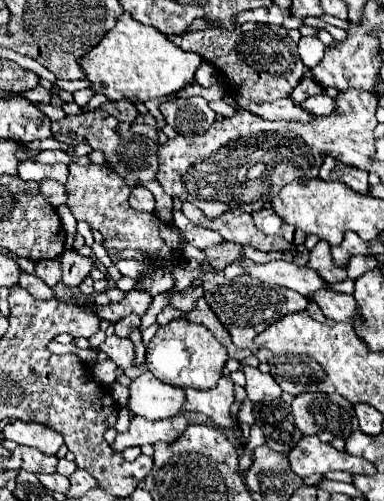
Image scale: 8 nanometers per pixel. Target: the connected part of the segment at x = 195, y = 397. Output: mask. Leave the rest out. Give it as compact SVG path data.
M223 375L217 387L201 391L201 389L185 389L187 403L183 403L183 411L195 411L207 415L215 425L229 427L234 430L237 439L245 445L248 442L251 427L231 417L229 407L233 403L233 381Z

